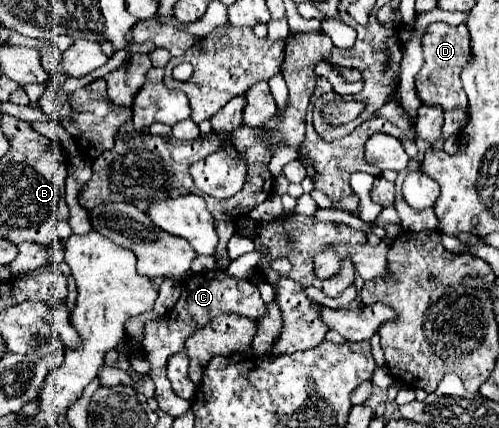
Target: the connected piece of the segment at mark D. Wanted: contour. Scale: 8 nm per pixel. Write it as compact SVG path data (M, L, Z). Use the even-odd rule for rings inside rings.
M433 22L425 28L421 38L423 44L423 66L415 76L415 90L423 104L441 106L443 110L453 110L457 106L467 106L467 96L461 88L459 74L471 58L469 30L467 26L449 26L445 22Z

